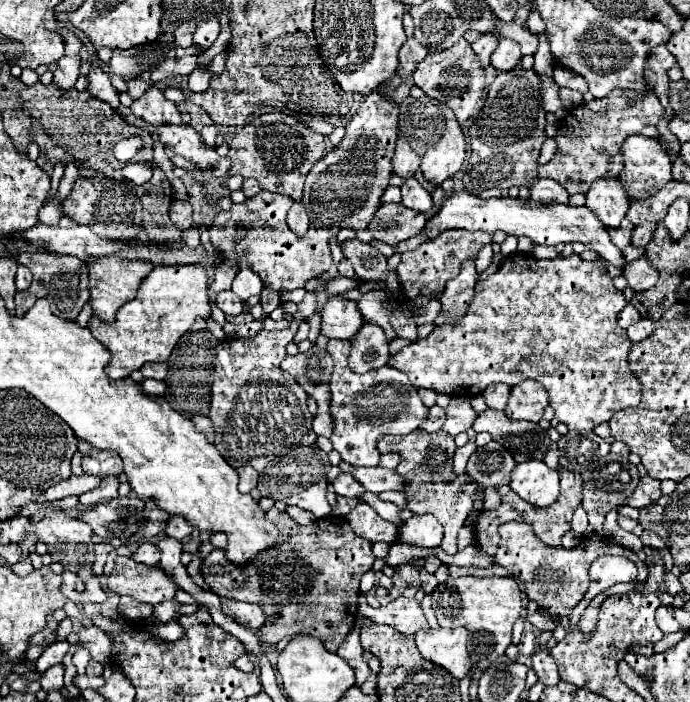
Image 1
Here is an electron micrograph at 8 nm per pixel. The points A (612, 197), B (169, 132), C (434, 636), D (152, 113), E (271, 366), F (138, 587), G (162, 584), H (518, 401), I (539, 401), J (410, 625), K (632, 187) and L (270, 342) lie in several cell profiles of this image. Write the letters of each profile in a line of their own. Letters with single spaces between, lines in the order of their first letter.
A
B
C
D
E L
F G
H I
J
K

